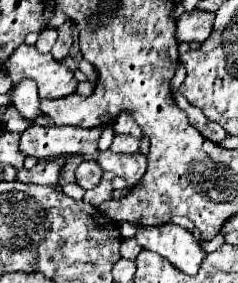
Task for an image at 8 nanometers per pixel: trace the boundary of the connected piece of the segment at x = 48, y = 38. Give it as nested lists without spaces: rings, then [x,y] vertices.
[[[43,30],[41,34],[39,34],[39,40],[37,40],[37,50],[39,52],[49,52],[51,48],[53,48],[53,44],[55,44],[55,40],[57,40],[57,32],[55,30]]]

